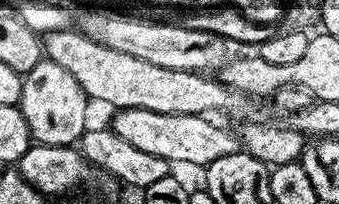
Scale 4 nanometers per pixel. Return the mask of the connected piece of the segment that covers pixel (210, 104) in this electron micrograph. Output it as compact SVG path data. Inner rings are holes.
M68 28L66 30L58 30L57 32L49 32L42 35L43 52L48 62L55 62L60 68L65 68L65 72L70 72L73 80L77 80L77 84L81 84L81 88L86 92L88 99L92 103L104 102L105 105L111 106L115 110L124 110L125 108L145 108L149 112L169 112L170 114L201 114L204 116L219 116L215 114L247 114L243 116L251 116L255 110L256 103L252 101L246 94L242 94L239 90L229 88L225 83L216 80L214 77L206 78L208 75L203 72L177 71L173 68L161 68L161 64L149 64L149 60L141 60L141 56L129 56L129 52L117 52L117 48L105 48L105 44L101 44L97 40L93 40L82 30L78 28Z

